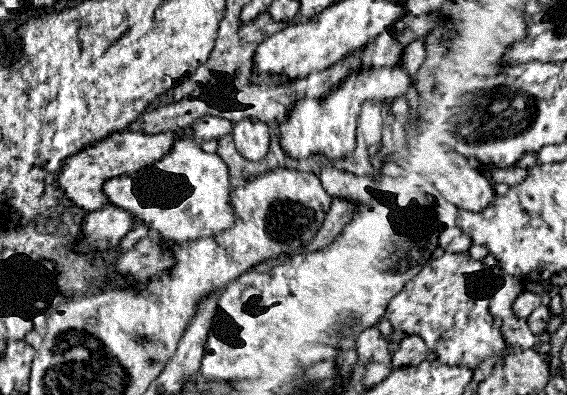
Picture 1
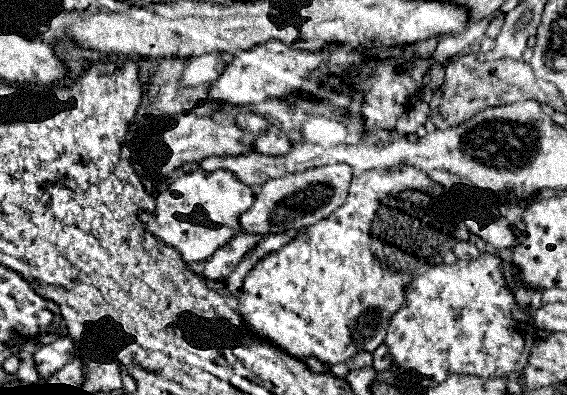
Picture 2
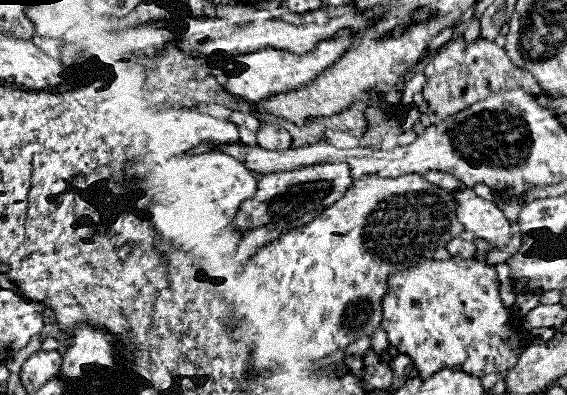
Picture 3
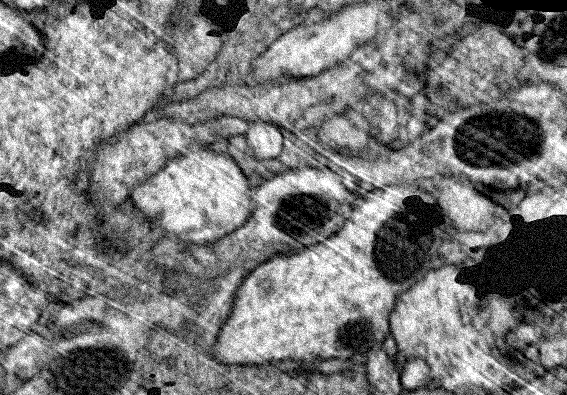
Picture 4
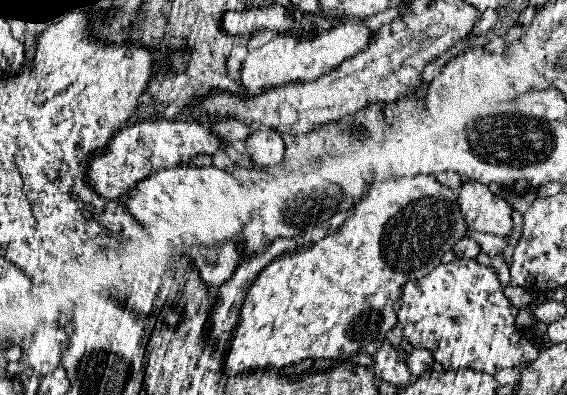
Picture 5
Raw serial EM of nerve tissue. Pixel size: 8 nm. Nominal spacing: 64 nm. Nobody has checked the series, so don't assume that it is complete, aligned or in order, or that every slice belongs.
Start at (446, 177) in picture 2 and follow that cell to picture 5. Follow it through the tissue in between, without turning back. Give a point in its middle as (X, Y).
(452, 180)

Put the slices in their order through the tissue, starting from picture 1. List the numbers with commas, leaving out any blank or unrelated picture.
1, 4, 5, 3, 2

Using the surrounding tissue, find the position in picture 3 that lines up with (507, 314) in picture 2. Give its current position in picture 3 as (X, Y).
(506, 313)

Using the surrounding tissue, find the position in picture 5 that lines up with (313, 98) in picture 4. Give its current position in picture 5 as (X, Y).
(313, 101)

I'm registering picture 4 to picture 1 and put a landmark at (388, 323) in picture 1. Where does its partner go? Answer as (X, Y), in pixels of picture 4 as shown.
(393, 340)

